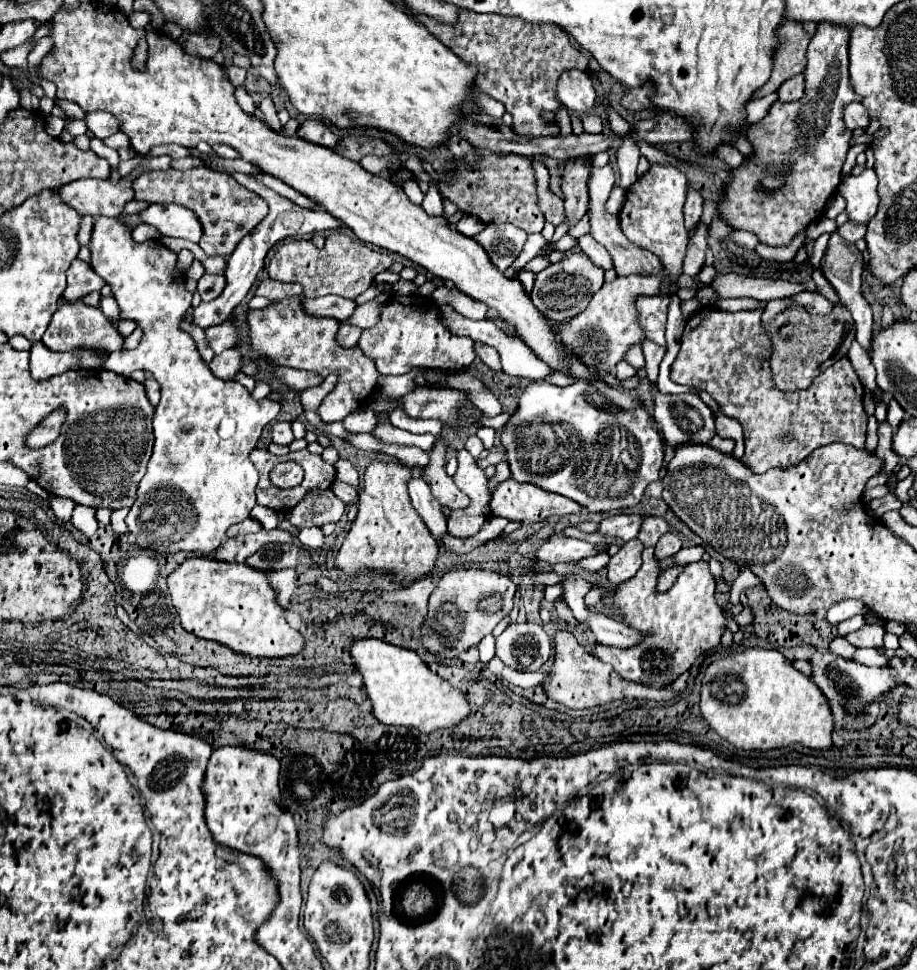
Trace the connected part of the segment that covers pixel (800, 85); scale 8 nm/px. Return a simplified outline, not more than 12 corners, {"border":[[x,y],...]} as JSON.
{"border":[[794,75],[778,89],[780,101],[796,101],[804,93],[804,77]]}

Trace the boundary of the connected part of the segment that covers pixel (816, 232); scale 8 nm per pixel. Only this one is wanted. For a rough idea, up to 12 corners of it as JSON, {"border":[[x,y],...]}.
{"border":[[816,219],[806,229],[806,243],[836,231],[834,219]]}

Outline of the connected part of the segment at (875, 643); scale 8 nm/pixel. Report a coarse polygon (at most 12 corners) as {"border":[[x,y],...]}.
{"border":[[864,625],[846,635],[854,647],[880,647],[882,625]]}

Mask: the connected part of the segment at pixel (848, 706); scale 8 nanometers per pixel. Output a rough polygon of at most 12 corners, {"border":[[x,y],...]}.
{"border":[[836,653],[810,659],[822,693],[850,713],[894,685],[888,667]]}

